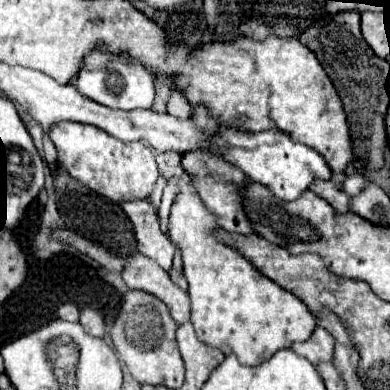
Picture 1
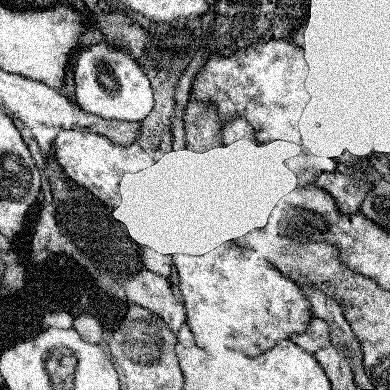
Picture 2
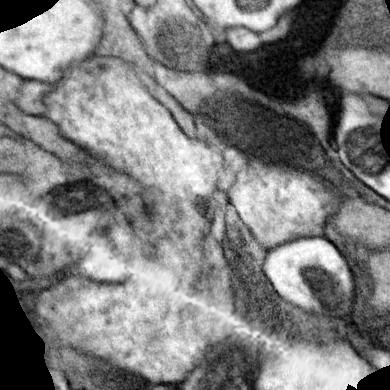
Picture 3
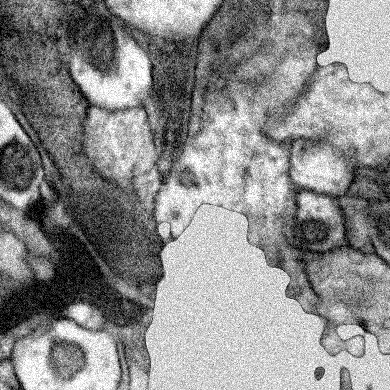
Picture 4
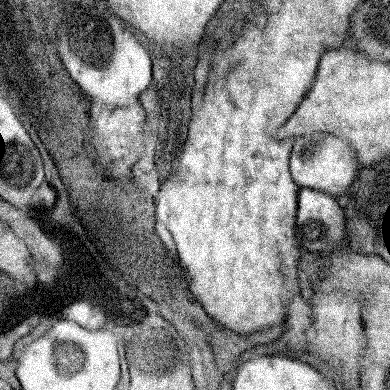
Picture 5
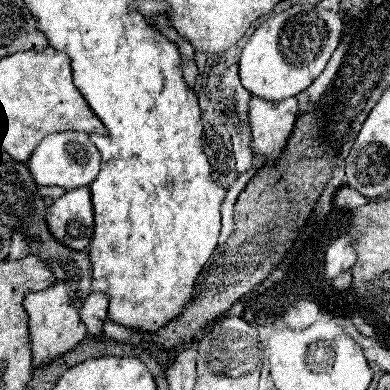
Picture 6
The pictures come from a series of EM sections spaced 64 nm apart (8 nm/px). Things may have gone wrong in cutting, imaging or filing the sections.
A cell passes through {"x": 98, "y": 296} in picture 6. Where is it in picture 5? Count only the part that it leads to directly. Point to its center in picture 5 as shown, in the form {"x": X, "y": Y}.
{"x": 299, "y": 319}

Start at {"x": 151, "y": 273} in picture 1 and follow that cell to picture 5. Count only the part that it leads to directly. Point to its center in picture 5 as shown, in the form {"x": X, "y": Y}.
{"x": 202, "y": 355}

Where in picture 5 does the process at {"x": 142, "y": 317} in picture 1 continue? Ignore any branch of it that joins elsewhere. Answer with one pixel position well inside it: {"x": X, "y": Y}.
{"x": 161, "y": 381}

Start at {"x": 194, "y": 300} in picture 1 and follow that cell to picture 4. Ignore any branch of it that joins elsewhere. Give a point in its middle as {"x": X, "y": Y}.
{"x": 225, "y": 202}

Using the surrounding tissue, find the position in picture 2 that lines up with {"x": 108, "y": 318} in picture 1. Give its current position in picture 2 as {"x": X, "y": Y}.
{"x": 105, "y": 326}

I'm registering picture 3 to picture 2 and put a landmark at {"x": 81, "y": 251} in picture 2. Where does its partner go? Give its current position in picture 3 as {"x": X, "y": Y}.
{"x": 275, "y": 107}

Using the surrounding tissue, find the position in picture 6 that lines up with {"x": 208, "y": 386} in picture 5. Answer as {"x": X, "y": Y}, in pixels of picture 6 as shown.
{"x": 181, "y": 386}

